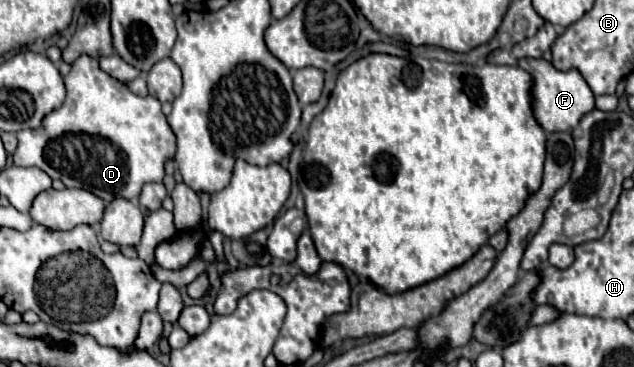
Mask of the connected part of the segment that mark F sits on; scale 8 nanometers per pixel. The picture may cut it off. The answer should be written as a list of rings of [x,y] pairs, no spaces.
[[[521,59],[519,67],[525,69],[527,73],[531,73],[535,85],[533,85],[533,111],[535,111],[535,119],[539,121],[539,125],[549,131],[571,131],[577,121],[581,121],[581,117],[585,113],[589,113],[591,109],[595,109],[595,97],[593,91],[589,89],[587,81],[583,79],[583,75],[577,69],[569,69],[569,71],[559,71],[555,69],[547,59]]]

